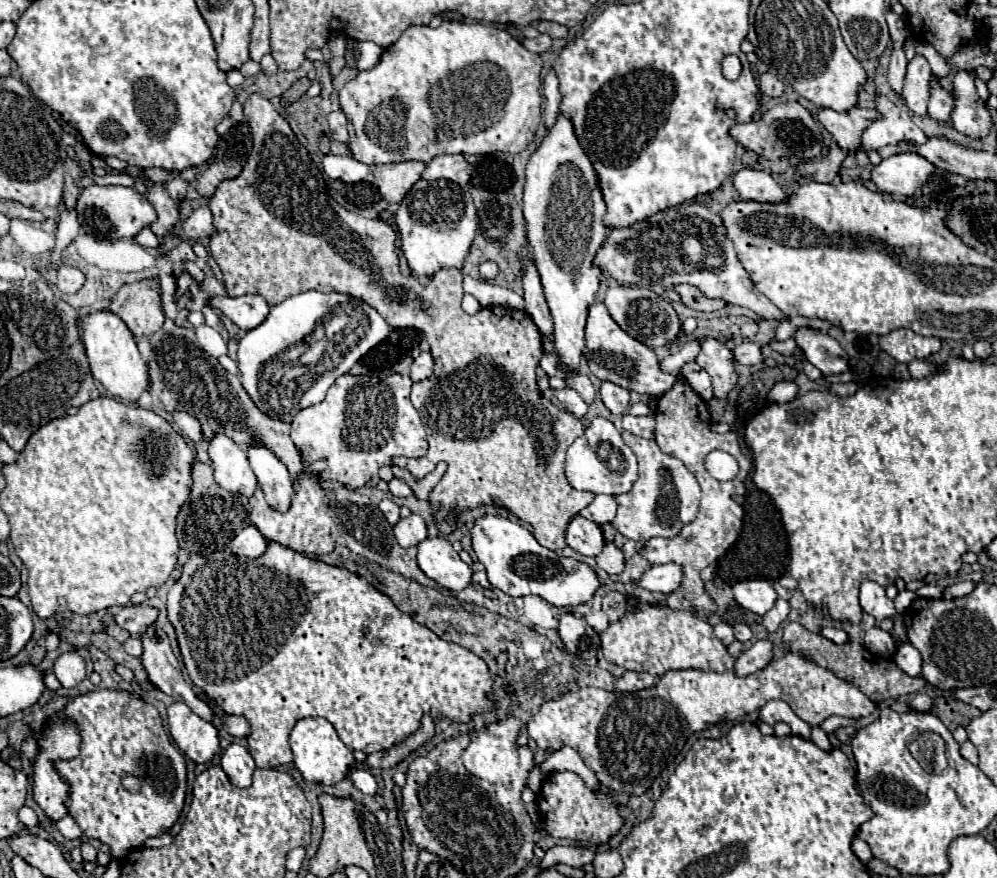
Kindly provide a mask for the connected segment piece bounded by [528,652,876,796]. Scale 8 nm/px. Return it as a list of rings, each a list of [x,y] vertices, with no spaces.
[[[788,652],[780,660],[772,660],[766,668],[738,676],[734,670],[718,672],[702,672],[702,670],[670,670],[666,672],[654,688],[638,690],[638,692],[608,692],[600,688],[580,688],[576,692],[568,692],[558,700],[544,702],[536,716],[528,722],[528,736],[534,738],[536,746],[542,750],[558,750],[562,746],[572,746],[586,766],[590,766],[600,784],[612,792],[626,792],[626,794],[644,794],[654,778],[680,754],[684,742],[700,730],[706,730],[708,724],[716,724],[724,720],[736,720],[740,716],[752,714],[760,710],[770,700],[784,700],[792,706],[792,710],[810,726],[820,726],[828,716],[848,716],[848,718],[862,718],[876,710],[876,704],[862,694],[852,682],[838,678],[832,670],[818,666],[802,652]]]

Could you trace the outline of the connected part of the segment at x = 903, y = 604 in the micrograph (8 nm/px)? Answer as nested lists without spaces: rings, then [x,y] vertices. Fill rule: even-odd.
[[[904,590],[900,591],[898,595],[894,598],[894,605],[898,613],[902,614],[910,606],[910,604],[917,598],[915,592]]]

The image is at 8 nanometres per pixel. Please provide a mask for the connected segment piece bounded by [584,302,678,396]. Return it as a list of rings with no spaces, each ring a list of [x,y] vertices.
[[[596,302],[588,310],[588,322],[586,322],[586,350],[584,356],[588,360],[590,372],[600,378],[608,380],[612,384],[624,386],[626,390],[634,390],[638,394],[646,396],[662,396],[666,390],[674,386],[678,380],[676,376],[664,374],[658,368],[658,358],[652,348],[644,346],[636,338],[628,336],[616,322],[612,322],[612,316],[608,314],[606,306],[602,302]]]

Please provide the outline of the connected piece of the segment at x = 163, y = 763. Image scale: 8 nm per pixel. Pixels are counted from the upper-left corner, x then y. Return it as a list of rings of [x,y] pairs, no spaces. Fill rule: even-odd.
[[[96,690],[82,696],[76,696],[60,716],[68,716],[76,720],[82,736],[80,756],[68,762],[58,764],[58,772],[70,784],[70,798],[68,798],[68,812],[80,824],[82,832],[88,838],[96,838],[110,846],[114,858],[122,858],[128,850],[140,848],[148,838],[162,836],[168,832],[184,806],[186,794],[186,760],[178,752],[178,748],[170,742],[164,732],[162,718],[152,704],[146,704],[140,698],[130,696],[128,692],[118,690]],[[124,774],[134,774],[140,778],[142,788],[140,792],[132,794],[120,786],[120,778]]]

